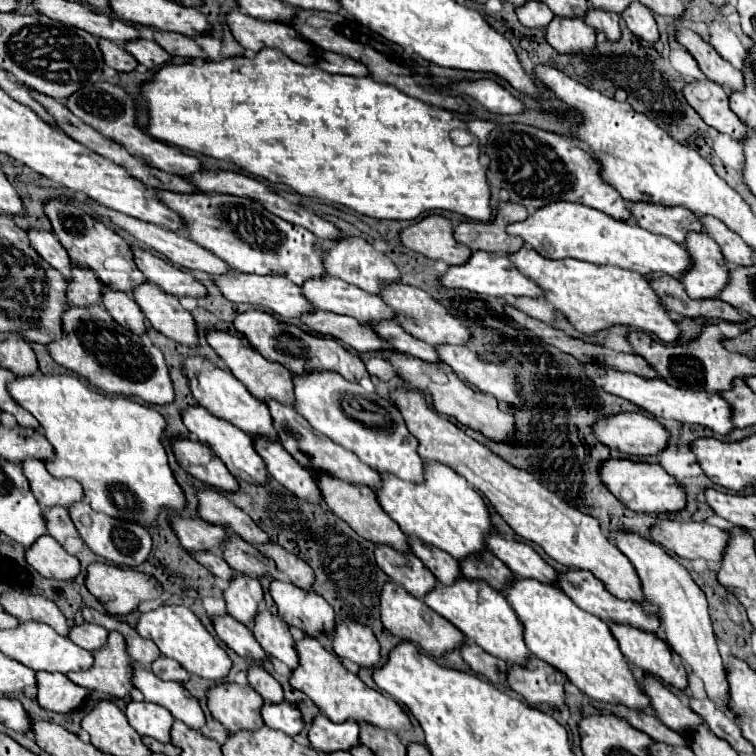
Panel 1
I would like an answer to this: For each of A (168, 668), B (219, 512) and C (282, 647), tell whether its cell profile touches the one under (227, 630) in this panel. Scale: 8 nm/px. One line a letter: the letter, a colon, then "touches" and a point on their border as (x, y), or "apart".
A: apart
B: apart
C: touches (259, 642)

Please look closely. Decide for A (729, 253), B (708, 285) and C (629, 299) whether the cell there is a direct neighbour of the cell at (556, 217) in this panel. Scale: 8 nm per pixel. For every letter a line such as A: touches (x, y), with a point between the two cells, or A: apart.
A: apart
B: touches (689, 259)
C: touches (582, 260)

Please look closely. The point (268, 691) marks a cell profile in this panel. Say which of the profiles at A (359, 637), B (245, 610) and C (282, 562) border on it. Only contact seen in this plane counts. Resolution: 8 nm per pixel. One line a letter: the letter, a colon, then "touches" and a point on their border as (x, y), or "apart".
A: apart
B: apart
C: apart

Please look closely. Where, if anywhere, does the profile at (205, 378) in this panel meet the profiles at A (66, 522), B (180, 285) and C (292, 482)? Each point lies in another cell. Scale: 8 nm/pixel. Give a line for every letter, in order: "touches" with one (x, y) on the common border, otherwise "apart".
A: apart
B: apart
C: touches (265, 438)

